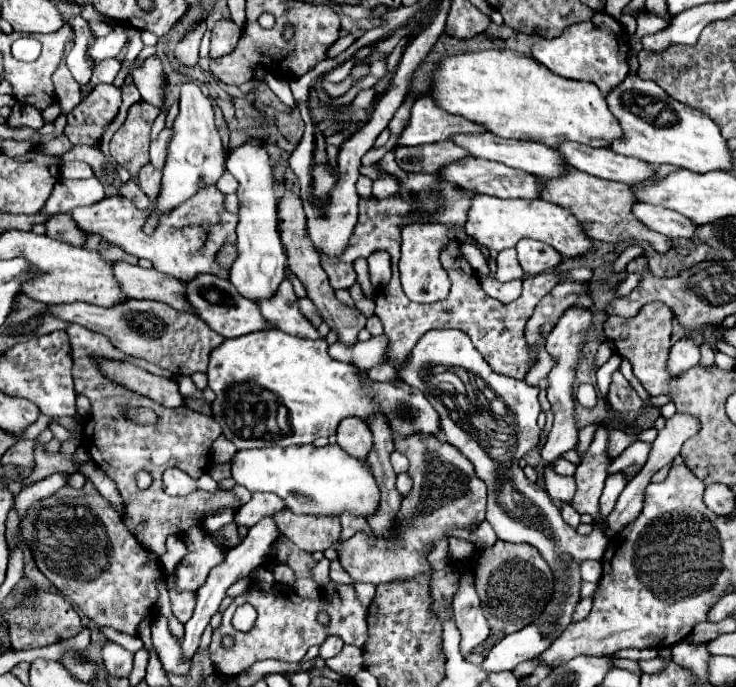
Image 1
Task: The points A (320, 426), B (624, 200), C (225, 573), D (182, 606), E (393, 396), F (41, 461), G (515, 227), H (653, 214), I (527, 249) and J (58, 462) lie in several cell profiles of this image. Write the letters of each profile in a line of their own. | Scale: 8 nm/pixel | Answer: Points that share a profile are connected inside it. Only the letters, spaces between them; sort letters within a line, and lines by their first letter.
A E
B
C
D
F J
G
H
I

